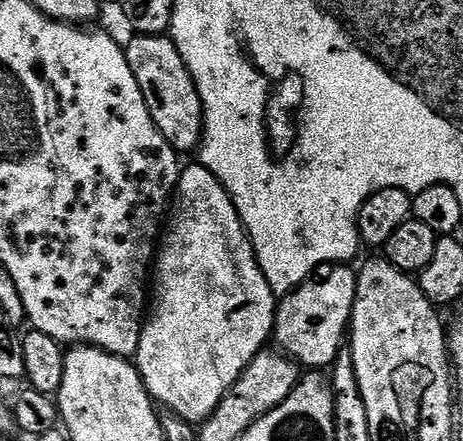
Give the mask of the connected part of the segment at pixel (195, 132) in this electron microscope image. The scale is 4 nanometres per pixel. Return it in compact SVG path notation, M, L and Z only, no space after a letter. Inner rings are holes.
M131 36L130 45L125 46L128 67L132 67L132 75L136 75L136 83L140 83L140 91L144 95L144 103L148 103L148 111L164 139L170 146L186 155L199 148L202 143L202 100L198 94L196 83L169 36L144 37Z

